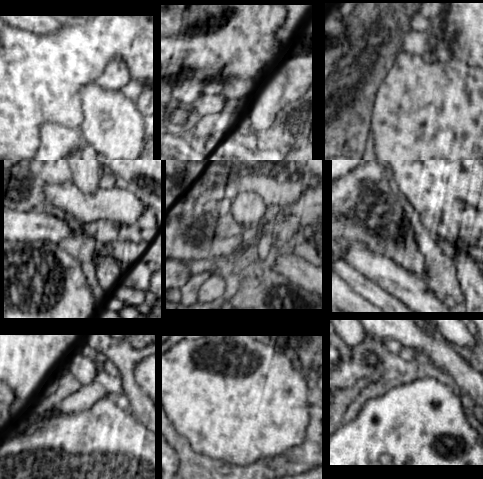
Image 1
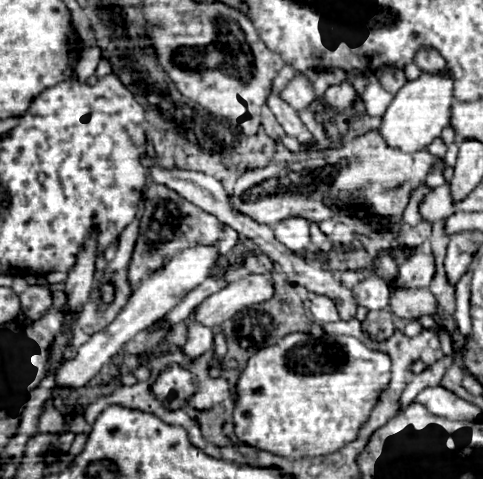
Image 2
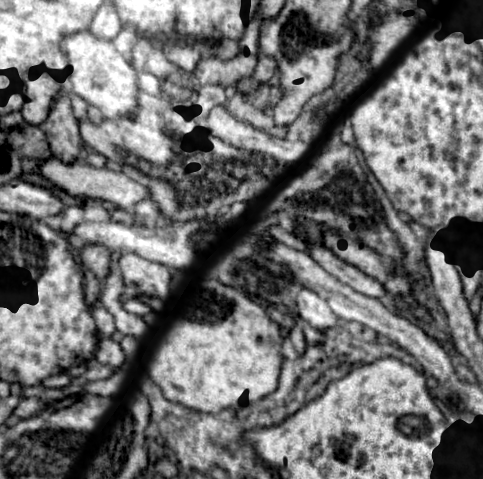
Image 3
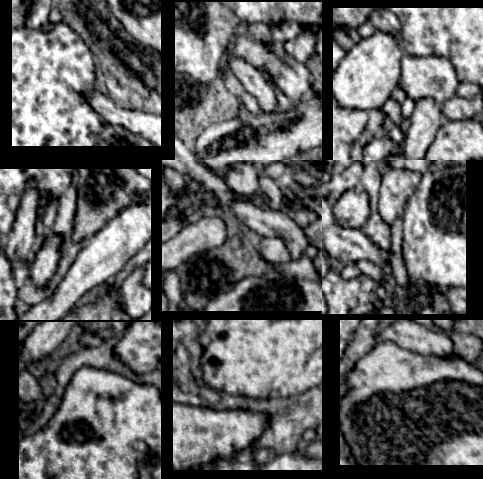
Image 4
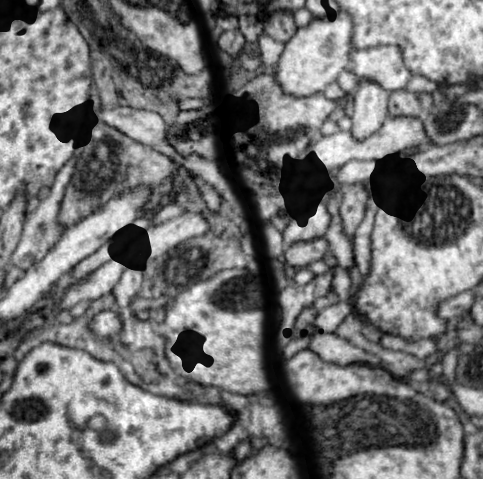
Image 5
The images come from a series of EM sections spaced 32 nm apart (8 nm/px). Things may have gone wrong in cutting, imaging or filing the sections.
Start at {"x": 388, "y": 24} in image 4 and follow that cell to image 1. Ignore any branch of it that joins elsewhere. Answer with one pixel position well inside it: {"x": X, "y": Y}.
{"x": 114, "y": 77}

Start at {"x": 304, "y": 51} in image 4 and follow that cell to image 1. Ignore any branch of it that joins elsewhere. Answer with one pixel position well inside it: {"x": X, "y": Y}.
{"x": 211, "y": 105}

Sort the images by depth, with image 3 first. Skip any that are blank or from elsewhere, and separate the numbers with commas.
3, 1, 5, 2, 4

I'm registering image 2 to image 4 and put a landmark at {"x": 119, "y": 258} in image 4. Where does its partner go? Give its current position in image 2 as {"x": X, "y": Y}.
{"x": 180, "y": 292}

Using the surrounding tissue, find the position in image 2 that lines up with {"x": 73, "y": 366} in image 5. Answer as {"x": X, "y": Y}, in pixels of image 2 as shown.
{"x": 142, "y": 429}

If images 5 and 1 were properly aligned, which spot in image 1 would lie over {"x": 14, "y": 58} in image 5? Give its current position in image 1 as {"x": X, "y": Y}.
{"x": 450, "y": 104}

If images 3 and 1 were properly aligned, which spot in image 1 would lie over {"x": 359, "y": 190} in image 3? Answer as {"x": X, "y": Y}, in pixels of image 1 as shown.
{"x": 390, "y": 211}

